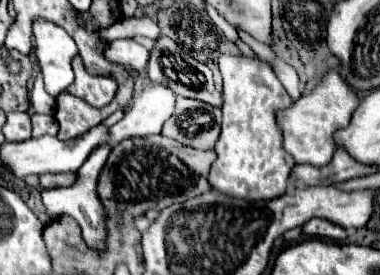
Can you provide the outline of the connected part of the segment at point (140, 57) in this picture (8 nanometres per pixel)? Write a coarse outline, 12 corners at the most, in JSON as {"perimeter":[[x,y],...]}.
{"perimeter":[[112,41],[106,57],[136,71],[148,63],[148,49],[136,41]]}

